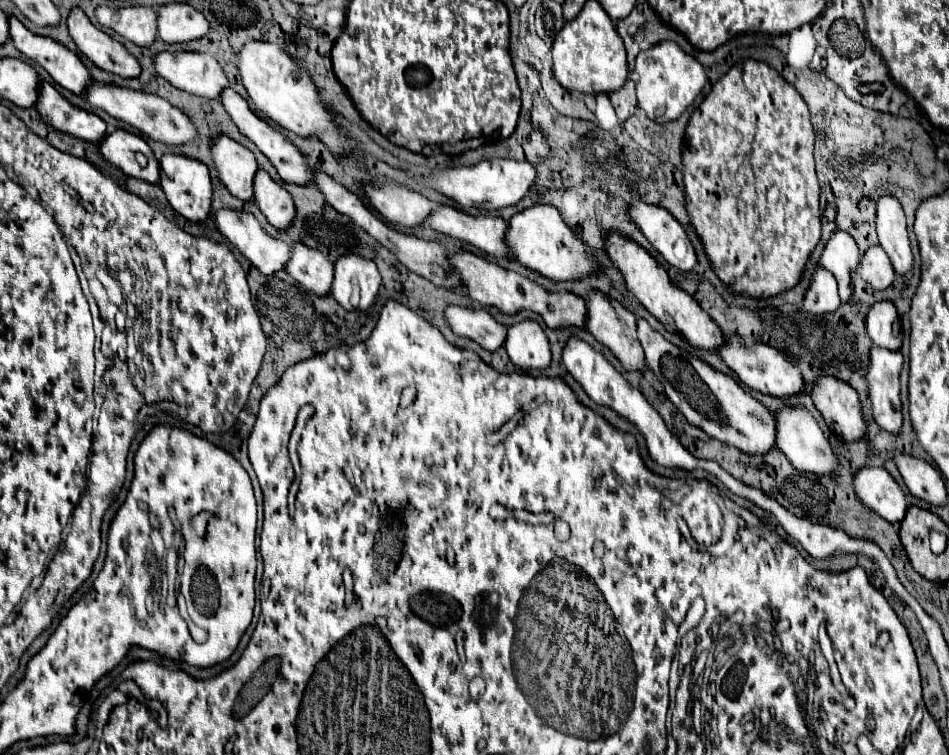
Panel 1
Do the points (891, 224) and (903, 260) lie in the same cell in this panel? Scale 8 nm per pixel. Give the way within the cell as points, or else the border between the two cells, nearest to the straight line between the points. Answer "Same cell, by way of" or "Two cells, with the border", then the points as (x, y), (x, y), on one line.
Same cell, by way of (904, 260)

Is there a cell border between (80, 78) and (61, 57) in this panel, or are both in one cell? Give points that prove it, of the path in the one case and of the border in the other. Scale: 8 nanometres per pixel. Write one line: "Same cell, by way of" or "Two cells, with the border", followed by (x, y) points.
Same cell, by way of (72, 68)

